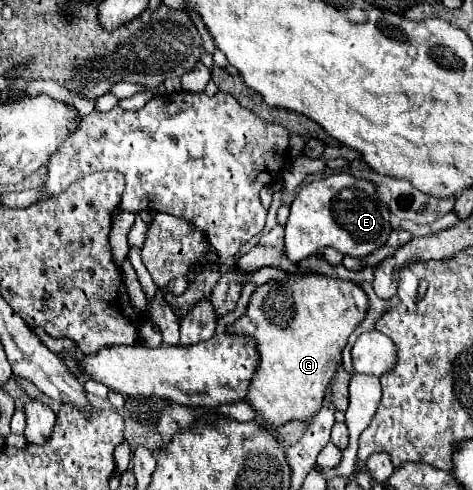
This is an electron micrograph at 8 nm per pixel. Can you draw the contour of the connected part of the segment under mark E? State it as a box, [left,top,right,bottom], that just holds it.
[284,174,392,262]

